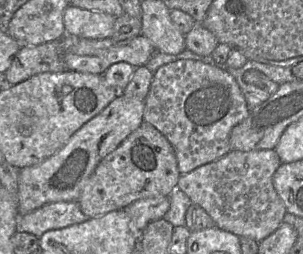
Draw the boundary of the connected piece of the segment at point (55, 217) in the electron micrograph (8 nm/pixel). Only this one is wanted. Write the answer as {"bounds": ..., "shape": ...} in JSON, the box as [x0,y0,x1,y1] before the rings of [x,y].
{"bounds":[16,201,89,238],"shape":[[[76,201],[54,202],[20,215],[16,231],[30,233],[39,238],[49,230],[62,229],[89,219]]]}

